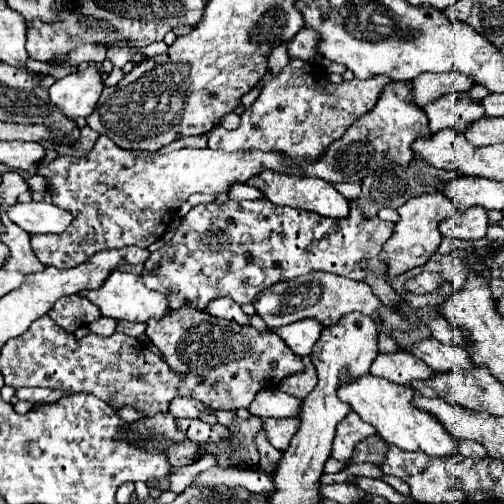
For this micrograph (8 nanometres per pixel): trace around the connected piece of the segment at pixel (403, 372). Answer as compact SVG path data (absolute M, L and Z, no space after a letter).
M397 350L395 354L379 354L371 364L371 374L395 384L411 384L413 380L427 380L433 370L411 352Z

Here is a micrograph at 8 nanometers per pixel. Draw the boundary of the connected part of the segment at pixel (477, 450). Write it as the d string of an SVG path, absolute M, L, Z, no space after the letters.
M455 438L455 444L457 444L457 452L463 454L463 456L469 456L469 458L485 458L487 456L487 450L483 450L483 446L475 440L459 440Z

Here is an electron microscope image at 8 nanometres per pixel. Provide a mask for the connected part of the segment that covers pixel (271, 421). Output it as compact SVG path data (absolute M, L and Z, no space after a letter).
M267 418L263 422L263 428L267 430L271 446L275 446L279 452L285 452L293 434L299 428L299 418Z

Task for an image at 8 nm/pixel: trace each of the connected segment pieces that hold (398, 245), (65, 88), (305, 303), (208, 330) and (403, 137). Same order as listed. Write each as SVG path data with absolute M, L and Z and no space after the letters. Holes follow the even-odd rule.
M433 192L433 194L411 198L397 212L399 212L401 220L395 224L391 238L383 246L383 258L387 258L387 274L391 274L391 278L395 278L415 266L423 266L437 252L437 248L441 244L439 222L443 218L451 216L455 212L455 206L445 196L445 192Z
M87 66L77 74L69 74L57 80L49 88L51 102L61 108L61 112L75 120L85 118L93 112L103 90L103 78L95 66Z
M311 272L307 276L299 276L299 278L269 286L253 300L253 306L255 306L255 312L263 318L263 322L273 330L303 318L313 318L323 326L331 326L343 314L349 314L349 312L363 312L379 320L377 308L381 306L381 300L371 292L371 288L365 282L355 282L329 272Z
M189 306L167 310L163 318L149 320L145 334L159 348L171 370L177 374L191 372L203 378L203 382L193 390L193 398L217 410L247 408L255 394L263 388L273 384L279 386L287 374L303 372L301 356L293 354L275 332L261 332L253 326L239 326L231 320L221 320ZM227 350L243 350L243 354L227 362Z
M391 82L383 88L383 94L379 96L375 108L371 112L367 112L365 116L361 116L359 120L355 120L349 130L343 134L343 138L335 140L325 156L317 162L305 162L305 160L291 160L293 166L299 166L303 170L303 174L299 176L309 176L309 178L323 178L327 182L355 182L361 184L361 178L365 178L367 174L371 174L377 166L385 166L385 164L409 164L415 154L411 150L411 144L415 138L429 138L431 132L427 130L427 116L423 114L423 108L415 106L415 102L411 102L411 84L409 82Z

